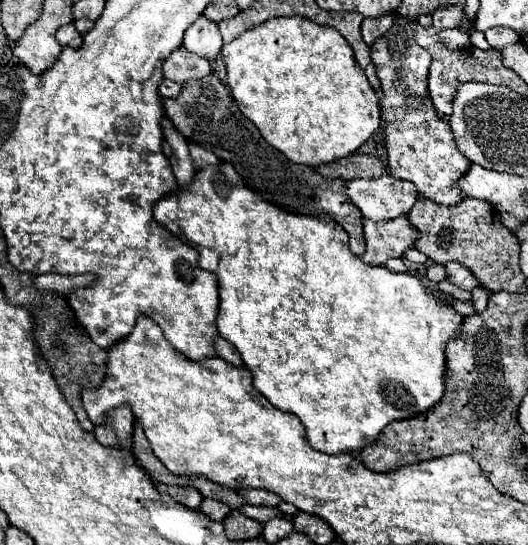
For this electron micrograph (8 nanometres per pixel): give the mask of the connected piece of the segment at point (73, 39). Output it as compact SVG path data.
M69 23L69 25L63 25L59 31L57 31L57 41L65 47L73 47L73 49L79 49L81 47L81 43L83 43L83 37L79 35L79 31L75 29L75 25L73 23Z

